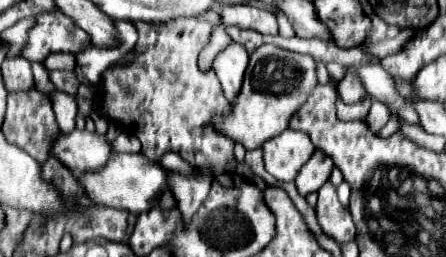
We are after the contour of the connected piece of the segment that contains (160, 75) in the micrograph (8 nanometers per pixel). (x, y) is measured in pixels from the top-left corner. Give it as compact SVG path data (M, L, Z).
M180 18L176 23L134 23L138 29L138 43L134 47L134 59L130 65L112 65L100 75L98 85L98 111L108 119L116 121L118 127L126 133L134 133L142 143L142 153L158 161L164 153L174 151L182 159L198 167L216 167L216 175L226 171L226 165L234 161L234 143L222 139L212 131L212 115L228 115L232 103L224 97L220 81L216 79L214 69L202 71L198 67L200 51L208 45L212 35L212 25L208 21L196 18Z

